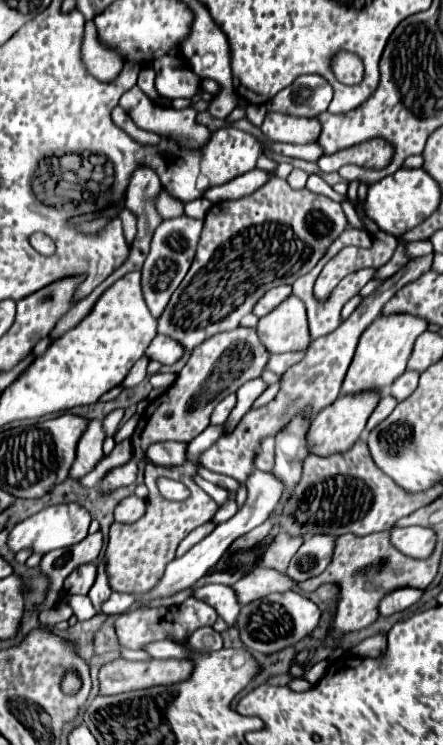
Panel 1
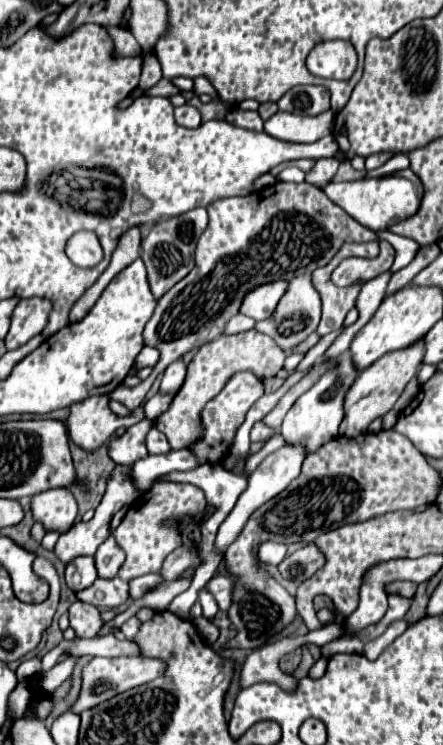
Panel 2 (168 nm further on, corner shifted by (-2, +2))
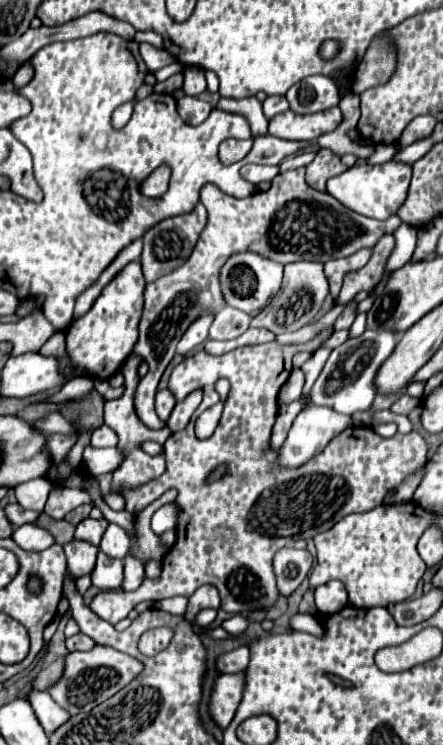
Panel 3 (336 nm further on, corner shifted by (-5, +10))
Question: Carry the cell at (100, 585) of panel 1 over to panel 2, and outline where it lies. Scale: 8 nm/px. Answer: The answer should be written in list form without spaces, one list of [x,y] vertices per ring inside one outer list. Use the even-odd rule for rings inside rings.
[[[110,534],[108,538],[106,538],[106,542],[98,548],[98,552],[96,552],[96,568],[98,568],[98,576],[108,576],[108,578],[112,578],[112,576],[116,576],[118,574],[118,570],[120,570],[120,566],[124,564],[124,550],[116,544],[116,540],[114,540],[114,536]]]

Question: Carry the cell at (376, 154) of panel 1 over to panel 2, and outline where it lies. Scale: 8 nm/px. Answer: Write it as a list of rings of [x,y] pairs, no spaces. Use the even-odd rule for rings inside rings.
[[[320,158],[320,160],[316,160],[314,168],[306,174],[306,182],[316,184],[318,188],[324,188],[326,184],[330,184],[334,180],[338,164],[340,162],[336,158]]]

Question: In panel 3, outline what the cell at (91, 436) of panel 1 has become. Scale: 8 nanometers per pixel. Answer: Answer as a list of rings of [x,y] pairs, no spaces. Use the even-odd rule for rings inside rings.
[[[169,390],[157,392],[157,396],[155,396],[155,410],[157,410],[159,418],[167,420],[169,414],[171,414],[171,410],[173,410],[173,406],[175,406],[175,398],[171,396]]]

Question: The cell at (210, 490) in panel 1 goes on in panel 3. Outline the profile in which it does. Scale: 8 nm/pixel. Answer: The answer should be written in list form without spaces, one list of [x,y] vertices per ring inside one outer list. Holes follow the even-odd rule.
[[[101,426],[93,432],[91,444],[95,448],[113,448],[113,446],[117,446],[117,434],[109,426]]]

